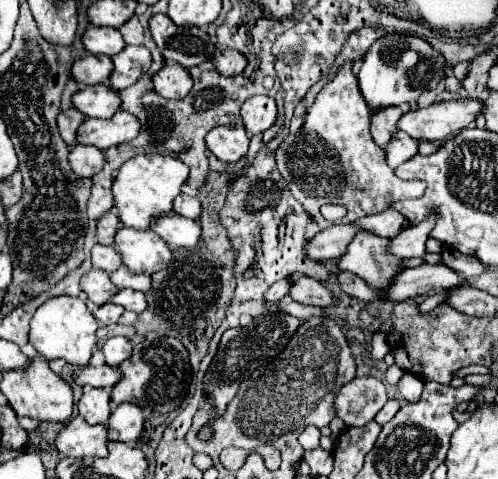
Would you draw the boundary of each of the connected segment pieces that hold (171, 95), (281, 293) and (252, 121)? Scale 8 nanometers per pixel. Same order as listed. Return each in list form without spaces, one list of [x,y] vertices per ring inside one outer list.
[[[164,65],[152,77],[154,91],[166,99],[180,99],[186,97],[192,89],[192,77],[182,65]]]
[[[284,279],[284,281],[278,281],[278,283],[274,283],[268,291],[266,291],[266,299],[268,301],[280,301],[282,297],[286,297],[288,295],[288,285],[290,285],[290,279]]]
[[[254,95],[242,103],[240,115],[248,135],[256,135],[266,131],[276,121],[276,103],[272,97]]]

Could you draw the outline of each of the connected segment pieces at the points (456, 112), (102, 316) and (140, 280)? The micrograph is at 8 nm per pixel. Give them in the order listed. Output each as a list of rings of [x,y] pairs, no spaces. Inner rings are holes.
[[[474,99],[436,101],[422,109],[410,109],[398,119],[398,129],[416,141],[446,141],[464,127],[472,127],[482,105]]]
[[[104,303],[104,305],[96,307],[92,313],[94,313],[94,317],[98,319],[100,325],[110,325],[110,323],[118,323],[120,315],[124,313],[124,309],[120,309],[114,303]]]
[[[124,265],[110,275],[112,283],[118,287],[118,289],[124,289],[124,287],[130,287],[130,285],[138,285],[138,287],[130,287],[130,289],[136,289],[136,291],[148,291],[150,289],[150,275],[138,275],[138,273],[130,273],[128,269],[124,269]],[[140,285],[146,285],[146,287],[140,287]]]

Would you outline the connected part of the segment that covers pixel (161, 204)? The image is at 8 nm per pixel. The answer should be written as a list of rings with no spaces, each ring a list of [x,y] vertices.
[[[136,155],[128,159],[112,181],[114,207],[120,223],[124,227],[148,229],[156,217],[172,211],[172,201],[176,195],[180,195],[180,187],[186,183],[186,179],[188,167],[170,155]]]

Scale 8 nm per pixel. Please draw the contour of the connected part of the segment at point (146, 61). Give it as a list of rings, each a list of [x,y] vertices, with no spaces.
[[[126,45],[120,53],[112,55],[114,69],[108,79],[108,87],[114,91],[120,91],[124,87],[134,85],[150,67],[152,57],[146,47],[136,47],[136,45]]]

